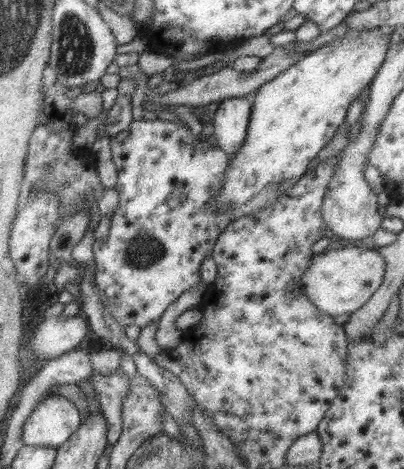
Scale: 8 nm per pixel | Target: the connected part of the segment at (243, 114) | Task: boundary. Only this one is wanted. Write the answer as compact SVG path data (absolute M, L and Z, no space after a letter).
M246 96L222 99L212 118L213 132L217 145L227 158L242 144L249 121L251 102Z

